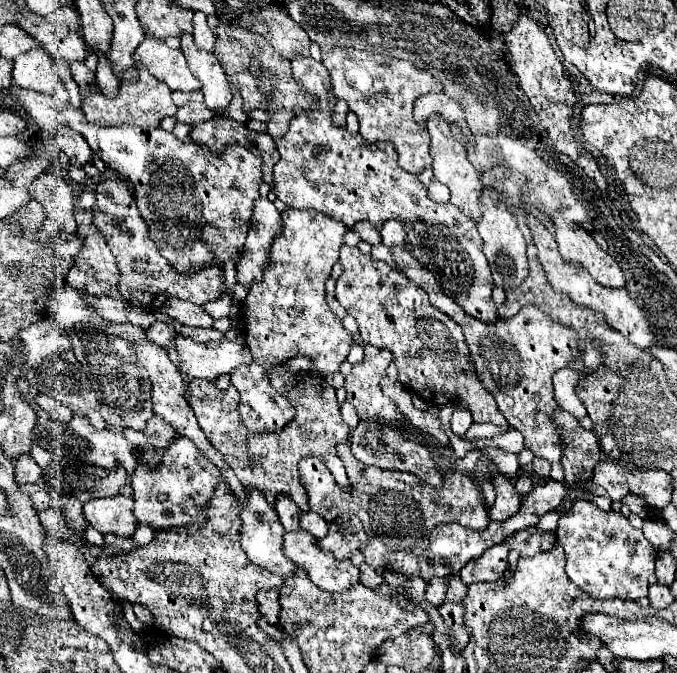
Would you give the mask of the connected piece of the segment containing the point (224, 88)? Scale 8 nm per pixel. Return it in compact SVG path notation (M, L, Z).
M193 34L181 36L181 48L185 50L189 68L203 84L207 108L213 112L223 112L231 104L231 88L219 60L211 52L195 48Z

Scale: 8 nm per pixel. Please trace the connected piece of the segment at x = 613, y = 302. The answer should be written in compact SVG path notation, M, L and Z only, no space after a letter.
M531 230L533 234L533 242L539 250L539 262L543 264L545 268L545 274L547 274L547 280L551 286L555 286L557 292L565 292L571 296L573 302L581 304L581 306L589 306L591 310L599 310L607 316L607 322L619 330L625 338L629 338L635 346L639 346L641 350L649 348L651 344L657 342L657 336L655 336L655 330L649 326L647 318L645 318L645 312L637 306L637 302L631 298L631 296L625 296L625 288L607 288L607 286L599 286L599 282L595 282L591 278L591 274L587 274L587 270L583 270L583 266L575 266L573 262L565 262L557 250L557 242L553 240L553 236L547 232L547 230Z

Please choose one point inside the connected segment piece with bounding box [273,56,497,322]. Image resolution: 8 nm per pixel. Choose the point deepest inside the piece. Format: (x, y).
(322, 167)

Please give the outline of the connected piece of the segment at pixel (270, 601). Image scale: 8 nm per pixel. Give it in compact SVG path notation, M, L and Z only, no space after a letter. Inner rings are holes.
M273 588L273 590L263 590L257 594L257 602L259 602L259 612L261 616L267 618L269 624L277 624L277 616L279 616L279 602L277 602L277 596L279 596L279 590Z

